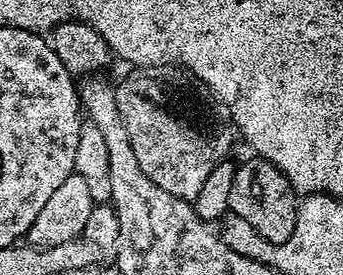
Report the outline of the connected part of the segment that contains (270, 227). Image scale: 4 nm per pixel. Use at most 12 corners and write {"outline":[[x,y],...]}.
{"outline":[[257,155],[234,170],[229,212],[284,243],[295,190]]}

